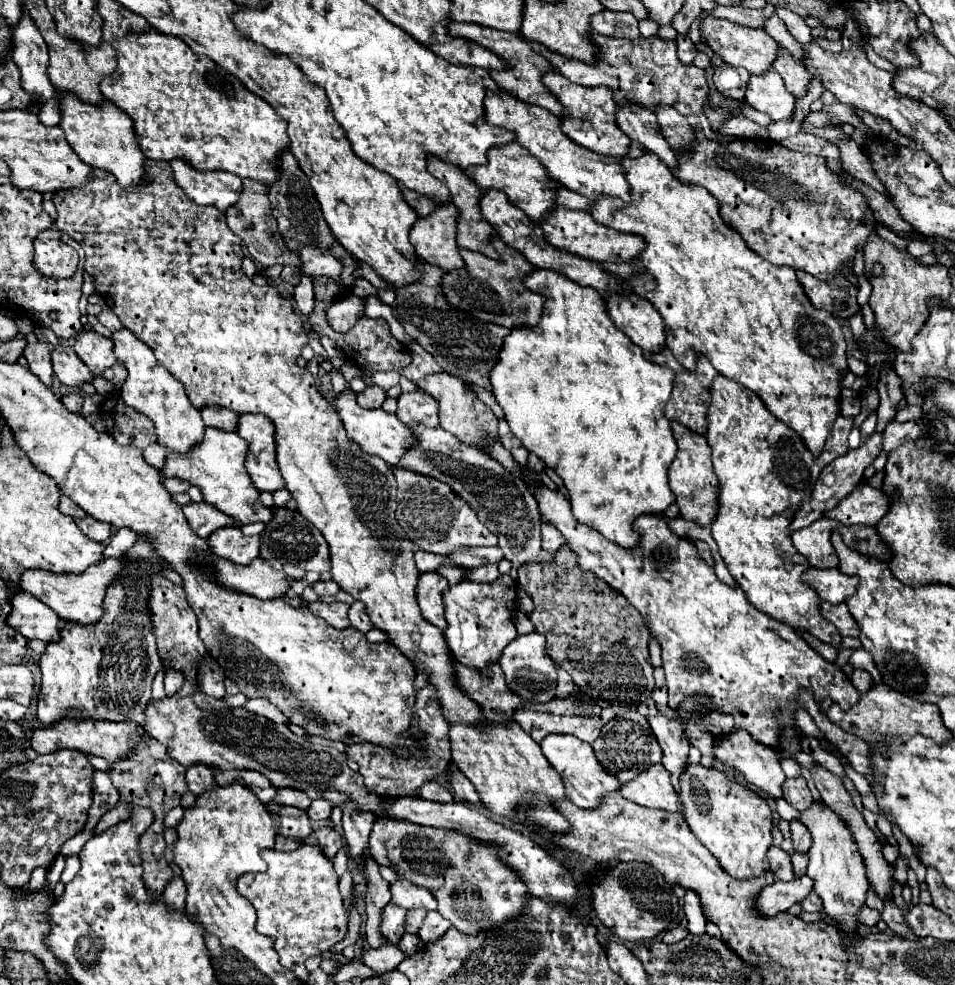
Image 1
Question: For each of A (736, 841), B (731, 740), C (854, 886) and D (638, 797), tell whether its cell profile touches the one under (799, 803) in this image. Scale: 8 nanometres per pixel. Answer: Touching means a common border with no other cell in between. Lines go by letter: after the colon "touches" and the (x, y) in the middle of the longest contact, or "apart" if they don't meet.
A: apart
B: touches (782, 787)
C: touches (794, 807)
D: apart

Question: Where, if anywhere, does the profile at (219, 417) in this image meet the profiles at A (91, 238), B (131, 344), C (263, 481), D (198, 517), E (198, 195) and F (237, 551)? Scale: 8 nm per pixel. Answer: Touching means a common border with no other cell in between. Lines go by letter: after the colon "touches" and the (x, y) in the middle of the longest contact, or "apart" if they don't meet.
A: touches (221, 408)
B: touches (202, 419)
C: touches (238, 423)
D: apart
E: apart
F: apart

